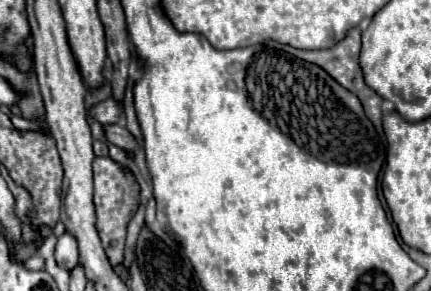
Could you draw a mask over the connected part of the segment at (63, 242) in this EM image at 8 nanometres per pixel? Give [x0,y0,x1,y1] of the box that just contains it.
[56,232,78,270]

